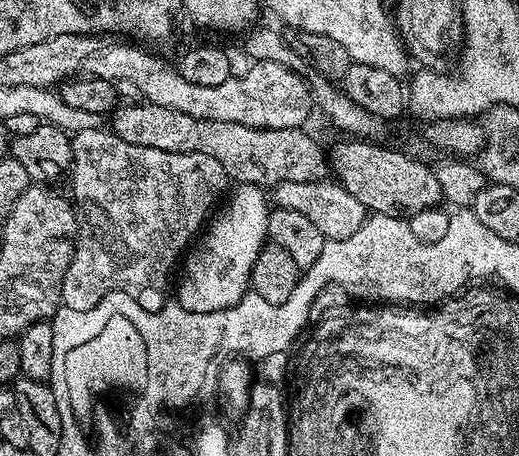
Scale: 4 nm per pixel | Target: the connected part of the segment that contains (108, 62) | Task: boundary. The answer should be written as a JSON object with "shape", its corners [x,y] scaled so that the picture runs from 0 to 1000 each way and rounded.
{"shape":[[[243,88],[218,92],[224,94],[216,101],[191,99],[189,112],[166,134],[164,160],[222,184],[235,184],[245,171],[274,204],[268,208],[293,228],[339,237],[339,246],[385,254],[385,263],[439,263],[439,272],[470,272],[478,281],[582,281],[597,259],[601,200],[592,173],[547,140],[489,136],[468,162],[459,158],[432,175],[432,184],[378,184],[364,180],[349,151],[333,154],[324,138],[272,110],[277,107],[272,99]]]}

